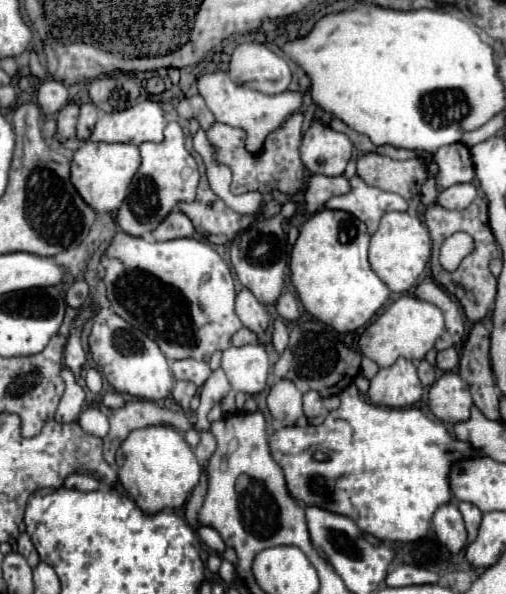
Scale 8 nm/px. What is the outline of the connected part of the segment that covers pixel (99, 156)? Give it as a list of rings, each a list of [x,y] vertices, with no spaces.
[[[83,142],[71,162],[71,182],[81,198],[99,214],[113,214],[127,196],[131,178],[141,164],[139,148],[135,144],[107,144],[107,142]]]

